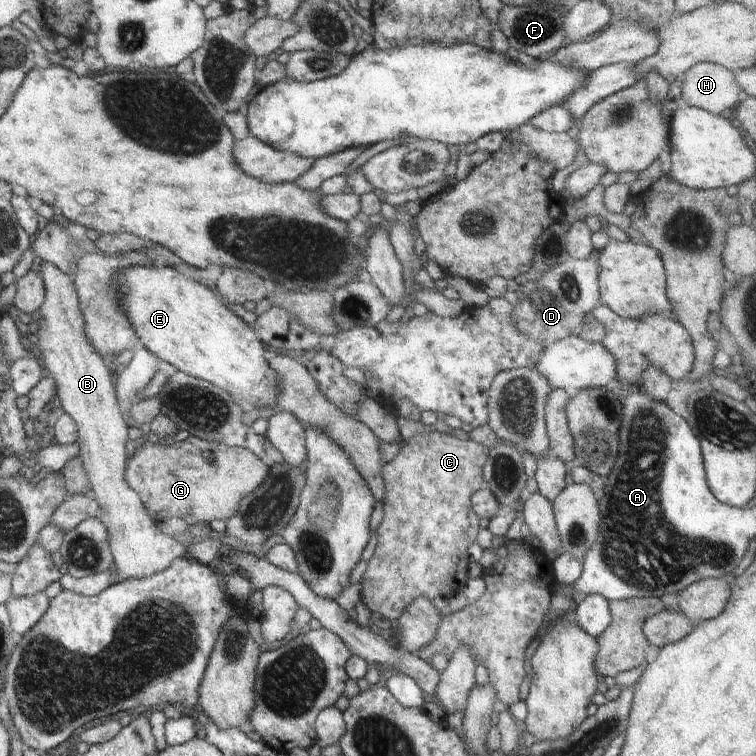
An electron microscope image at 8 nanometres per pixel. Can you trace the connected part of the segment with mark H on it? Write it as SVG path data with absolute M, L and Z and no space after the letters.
M708 61L694 63L682 78L681 103L688 107L706 109L715 115L727 114L736 106L740 90L735 72Z

